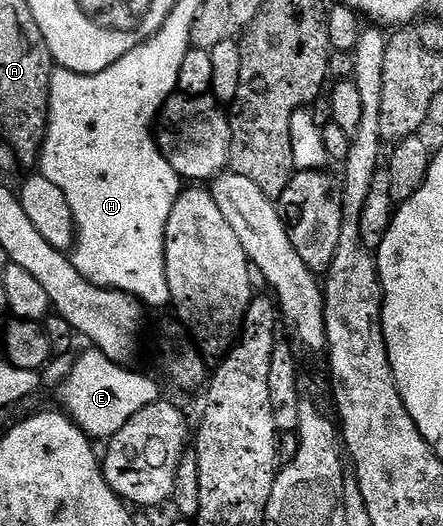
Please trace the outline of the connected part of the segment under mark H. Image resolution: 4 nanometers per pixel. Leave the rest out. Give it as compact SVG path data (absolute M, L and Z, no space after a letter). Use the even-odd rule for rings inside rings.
M156 40L143 42L141 46L134 48L134 52L126 52L126 56L122 56L122 60L110 64L110 68L97 74L79 74L59 68L53 69L48 89L48 130L44 133L44 144L40 148L38 159L39 173L46 180L50 180L50 184L54 184L54 188L58 188L62 192L62 196L66 198L66 204L70 204L73 224L76 226L75 245L70 251L74 268L78 268L78 272L82 276L86 276L86 280L90 280L90 284L101 286L107 290L120 290L148 308L164 305L167 307L172 301L170 284L166 280L164 241L166 240L166 224L170 220L170 212L182 189L182 179L174 172L174 168L168 162L168 157L160 149L154 130L152 134L152 125L155 124L159 114L161 117L169 99L177 93L178 68L182 68L185 47L183 45L159 46L158 43L159 41Z

